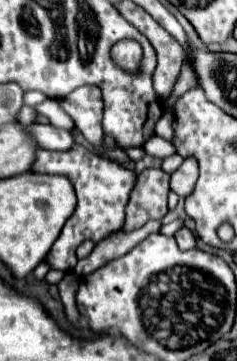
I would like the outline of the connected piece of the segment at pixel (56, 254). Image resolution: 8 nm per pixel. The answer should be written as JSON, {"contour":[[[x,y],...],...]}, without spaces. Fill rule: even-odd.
{"contour":[[[79,143],[73,145],[73,149],[69,149],[69,153],[57,153],[57,151],[49,151],[49,149],[39,147],[35,153],[35,161],[33,161],[31,171],[63,175],[75,187],[77,207],[75,207],[73,215],[67,219],[61,235],[57,237],[57,241],[53,243],[53,247],[49,249],[49,253],[45,257],[45,263],[49,263],[51,269],[71,271],[77,263],[75,249],[85,239],[91,239],[97,243],[97,241],[101,241],[121,229],[123,219],[125,219],[125,205],[129,203],[129,193],[133,191],[133,185],[137,183],[137,175],[135,175],[135,171],[125,169],[119,163],[85,149]],[[97,233],[107,233],[107,235],[97,235]]]}

